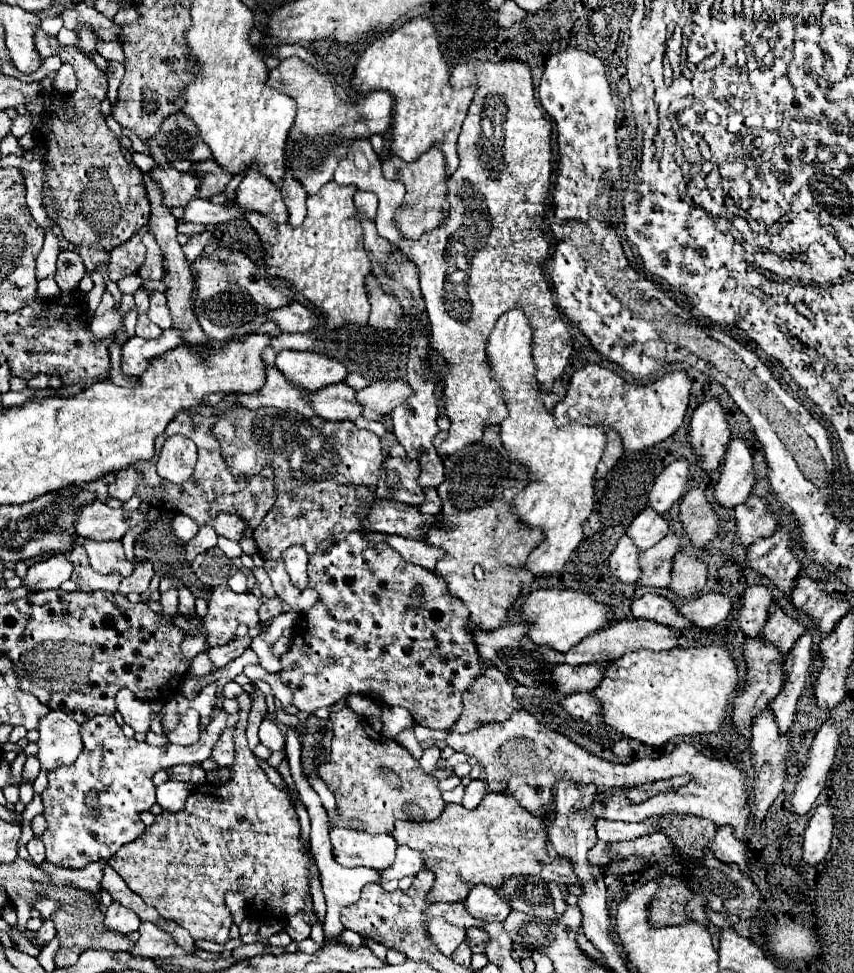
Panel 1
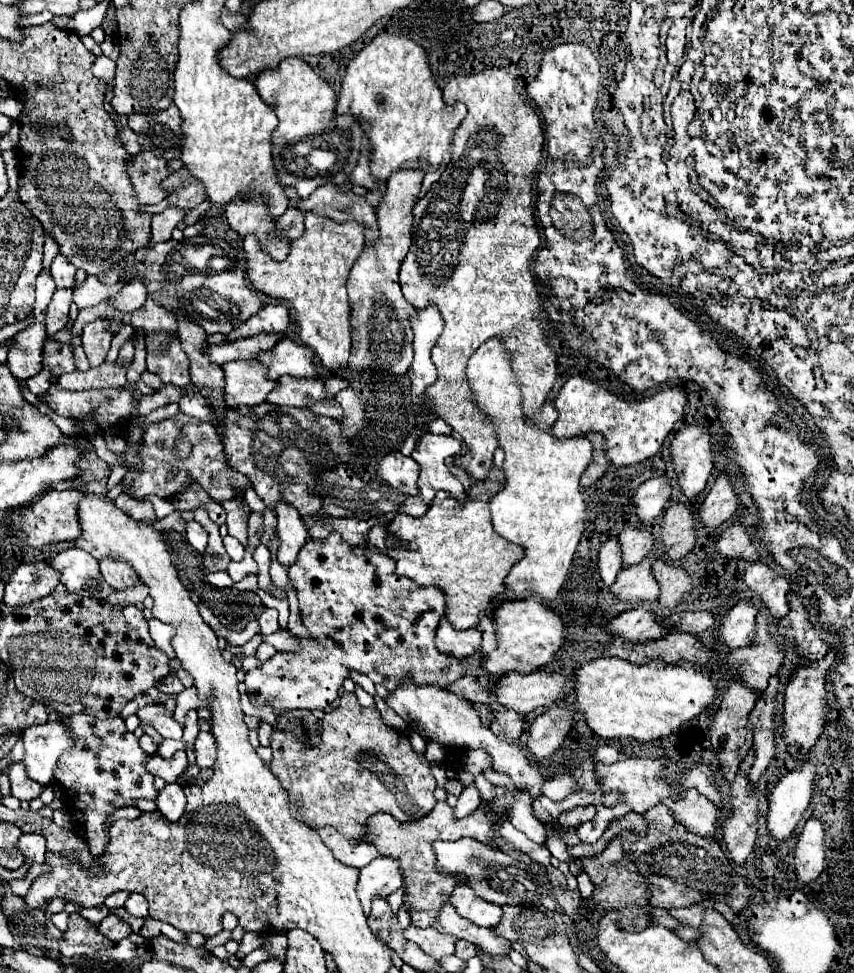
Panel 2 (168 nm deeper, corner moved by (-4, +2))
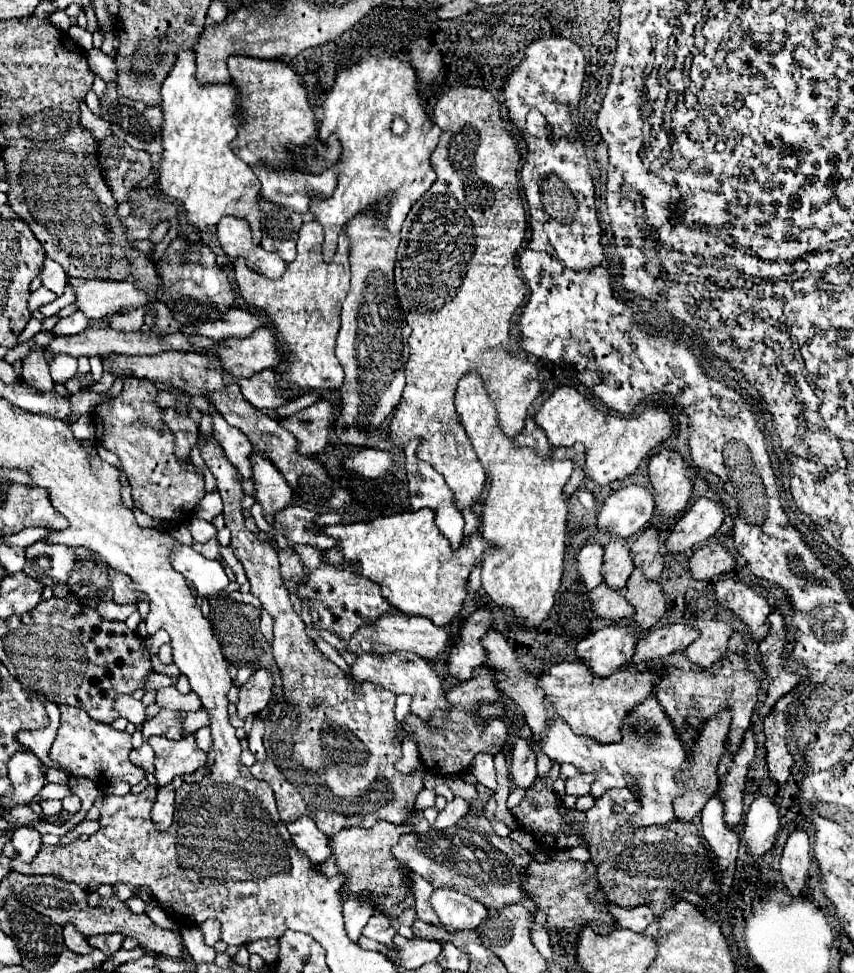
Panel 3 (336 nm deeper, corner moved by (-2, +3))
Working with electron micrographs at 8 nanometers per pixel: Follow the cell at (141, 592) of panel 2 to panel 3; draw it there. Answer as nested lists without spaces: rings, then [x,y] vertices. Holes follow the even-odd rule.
[[[101,602],[97,612],[107,620],[127,620],[131,612],[137,610],[137,604],[117,604],[117,602]]]

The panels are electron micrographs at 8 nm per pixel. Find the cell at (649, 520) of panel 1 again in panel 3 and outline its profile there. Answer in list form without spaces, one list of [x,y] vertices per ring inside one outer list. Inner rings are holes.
[[[613,538],[609,544],[605,544],[603,576],[613,590],[623,588],[633,570],[635,570],[635,564],[631,558],[631,550],[623,538]]]

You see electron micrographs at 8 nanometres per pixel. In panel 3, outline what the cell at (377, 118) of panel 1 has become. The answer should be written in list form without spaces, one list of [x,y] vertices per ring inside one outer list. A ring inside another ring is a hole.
[[[231,56],[227,60],[233,84],[241,94],[241,110],[245,116],[245,126],[239,128],[231,148],[247,164],[269,164],[285,170],[303,172],[319,176],[329,168],[337,168],[341,144],[337,136],[329,142],[321,142],[319,126],[309,104],[307,88],[299,72],[283,60],[261,60],[249,56]]]

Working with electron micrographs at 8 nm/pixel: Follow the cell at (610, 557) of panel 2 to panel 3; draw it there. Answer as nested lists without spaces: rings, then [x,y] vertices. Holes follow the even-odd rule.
[[[587,544],[581,548],[577,556],[577,570],[581,574],[581,580],[585,582],[587,590],[593,590],[603,582],[603,546],[601,544]]]

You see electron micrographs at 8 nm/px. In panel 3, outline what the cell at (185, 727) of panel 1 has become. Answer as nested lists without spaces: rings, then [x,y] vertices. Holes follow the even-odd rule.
[[[123,696],[123,698],[117,698],[115,702],[115,710],[119,712],[119,716],[127,718],[129,722],[133,722],[135,726],[143,726],[145,720],[147,720],[147,714],[145,714],[145,704],[141,700],[135,700],[133,696]]]

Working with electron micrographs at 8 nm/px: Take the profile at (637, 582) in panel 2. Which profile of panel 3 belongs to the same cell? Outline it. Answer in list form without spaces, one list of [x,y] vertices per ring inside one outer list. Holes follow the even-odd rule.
[[[605,582],[589,592],[589,600],[595,606],[595,614],[601,618],[609,618],[617,622],[623,618],[631,618],[635,614],[635,606],[629,604],[623,592],[609,588]]]

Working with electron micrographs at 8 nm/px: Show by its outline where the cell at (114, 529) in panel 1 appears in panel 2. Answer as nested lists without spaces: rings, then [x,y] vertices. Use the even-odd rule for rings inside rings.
[[[67,489],[67,491],[49,491],[47,495],[33,501],[29,507],[21,507],[9,515],[9,529],[15,537],[19,537],[29,547],[41,547],[55,541],[77,539],[81,535],[79,521],[77,521],[77,503],[81,501],[81,493]]]

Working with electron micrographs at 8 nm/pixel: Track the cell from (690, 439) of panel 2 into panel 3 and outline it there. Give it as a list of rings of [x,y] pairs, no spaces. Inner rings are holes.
[[[657,452],[649,462],[649,478],[659,514],[669,518],[685,510],[693,492],[693,478],[689,464],[679,452]]]

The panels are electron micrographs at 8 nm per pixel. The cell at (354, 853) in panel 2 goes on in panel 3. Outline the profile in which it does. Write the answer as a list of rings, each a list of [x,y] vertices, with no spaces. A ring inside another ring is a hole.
[[[303,816],[303,818],[295,820],[295,822],[287,824],[287,830],[289,830],[295,846],[299,846],[299,850],[303,850],[311,858],[311,862],[323,864],[333,854],[331,838],[325,836],[311,818]]]

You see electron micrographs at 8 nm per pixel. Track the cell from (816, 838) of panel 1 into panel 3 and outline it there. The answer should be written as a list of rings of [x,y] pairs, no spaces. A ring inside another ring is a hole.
[[[795,830],[785,844],[781,866],[779,866],[783,882],[789,888],[791,896],[799,896],[799,892],[803,890],[809,878],[809,868],[811,868],[809,836],[803,830]]]

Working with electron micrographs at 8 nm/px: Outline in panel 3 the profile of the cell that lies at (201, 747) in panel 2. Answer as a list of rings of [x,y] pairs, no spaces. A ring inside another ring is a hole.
[[[187,734],[173,742],[163,736],[151,736],[147,740],[155,750],[155,778],[159,786],[169,784],[175,776],[193,774],[207,762],[207,752],[197,746],[195,734]]]

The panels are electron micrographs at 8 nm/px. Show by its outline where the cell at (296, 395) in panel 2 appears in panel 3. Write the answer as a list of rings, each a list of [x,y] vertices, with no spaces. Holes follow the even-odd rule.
[[[263,370],[251,378],[239,378],[239,386],[245,400],[259,410],[277,410],[301,396],[301,390],[295,392],[279,388],[279,380],[273,370]]]

